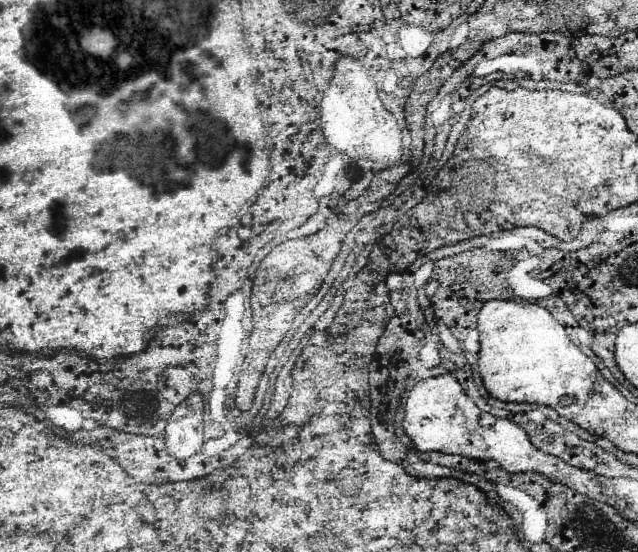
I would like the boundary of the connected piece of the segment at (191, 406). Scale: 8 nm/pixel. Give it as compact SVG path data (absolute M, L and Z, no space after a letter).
M192 393L184 403L176 407L170 421L166 423L164 439L168 453L176 459L188 459L196 455L204 445L202 435L204 401L200 393Z

